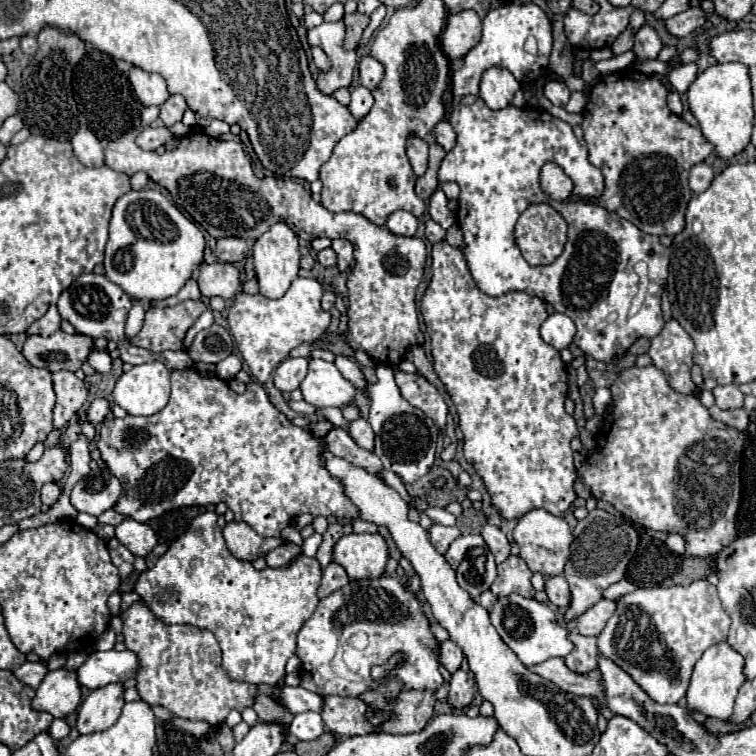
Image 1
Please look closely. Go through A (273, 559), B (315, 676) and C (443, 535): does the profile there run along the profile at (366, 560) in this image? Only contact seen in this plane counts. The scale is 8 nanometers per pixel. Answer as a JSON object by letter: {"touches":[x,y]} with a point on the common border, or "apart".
{"A":"apart","B":{"touches":[367,578]},"C":"apart"}

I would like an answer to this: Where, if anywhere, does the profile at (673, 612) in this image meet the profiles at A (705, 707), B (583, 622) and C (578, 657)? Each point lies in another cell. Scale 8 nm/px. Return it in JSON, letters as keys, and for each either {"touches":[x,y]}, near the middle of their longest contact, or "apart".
{"A":{"touches":[695,664]},"B":{"touches":[608,619]},"C":{"touches":[597,645]}}

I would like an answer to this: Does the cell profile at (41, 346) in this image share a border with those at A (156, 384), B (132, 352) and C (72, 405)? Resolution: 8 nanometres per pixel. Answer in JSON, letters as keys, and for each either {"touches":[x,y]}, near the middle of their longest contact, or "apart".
{"A":"apart","B":{"touches":[86,335]},"C":{"touches":[63,369]}}

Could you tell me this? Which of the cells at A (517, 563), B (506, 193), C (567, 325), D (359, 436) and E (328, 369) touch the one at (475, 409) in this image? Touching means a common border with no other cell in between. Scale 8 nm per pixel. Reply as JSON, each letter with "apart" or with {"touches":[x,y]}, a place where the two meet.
{"A":"apart","B":{"touches":[495,295]},"C":{"touches":[543,339]},"D":"apart","E":"apart"}

